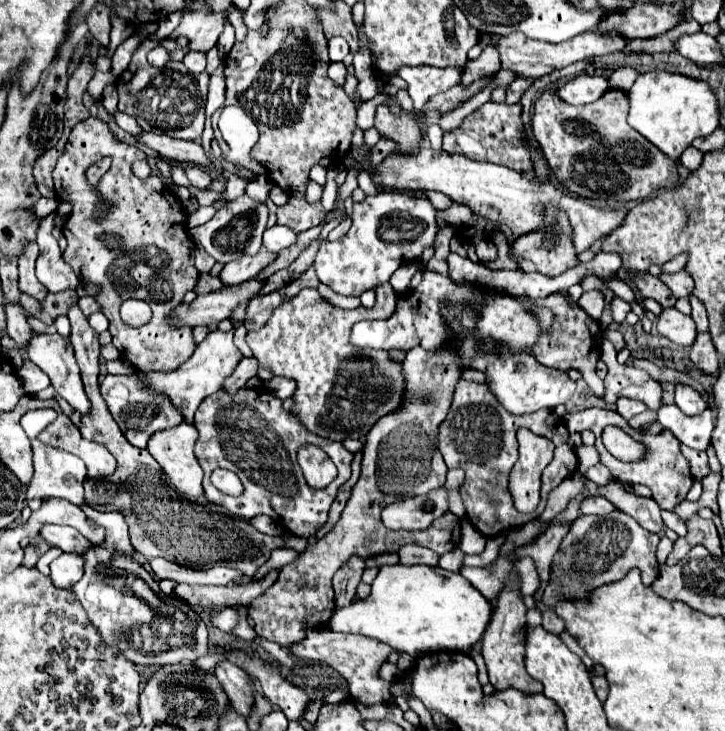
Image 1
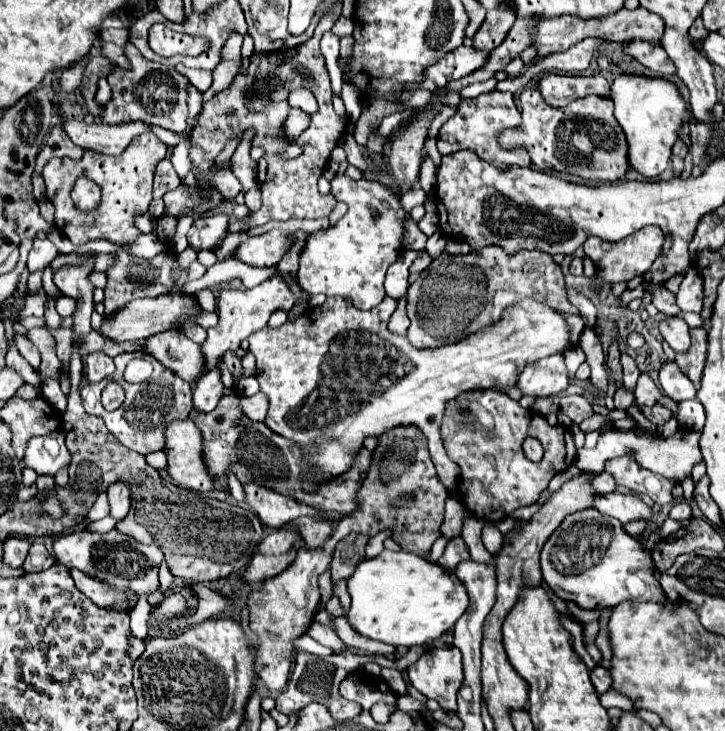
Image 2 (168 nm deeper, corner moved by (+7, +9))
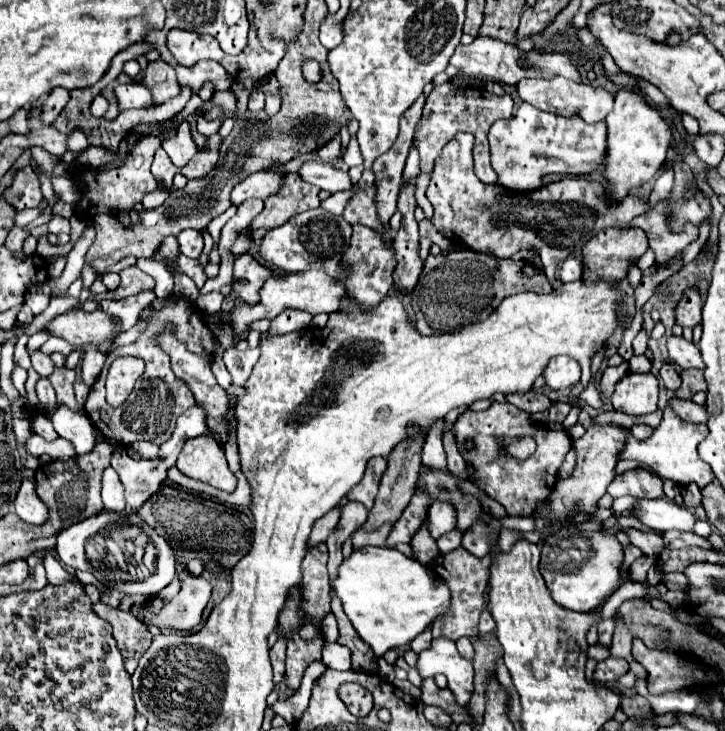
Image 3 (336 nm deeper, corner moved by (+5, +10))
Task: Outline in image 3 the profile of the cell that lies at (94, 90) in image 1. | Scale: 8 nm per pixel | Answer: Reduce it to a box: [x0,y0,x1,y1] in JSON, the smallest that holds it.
[68,128,88,152]

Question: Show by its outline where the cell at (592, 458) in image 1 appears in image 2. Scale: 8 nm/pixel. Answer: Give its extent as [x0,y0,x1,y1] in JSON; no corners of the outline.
[579,413,606,434]

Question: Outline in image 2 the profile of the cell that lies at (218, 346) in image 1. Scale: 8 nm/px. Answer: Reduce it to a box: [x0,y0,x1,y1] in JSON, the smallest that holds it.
[202,257,310,369]

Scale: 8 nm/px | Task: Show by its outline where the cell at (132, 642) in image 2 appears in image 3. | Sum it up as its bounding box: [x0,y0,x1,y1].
[94,602,152,674]

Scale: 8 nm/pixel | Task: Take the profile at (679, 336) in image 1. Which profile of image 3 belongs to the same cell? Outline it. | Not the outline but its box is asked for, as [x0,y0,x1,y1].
[666,336,704,368]

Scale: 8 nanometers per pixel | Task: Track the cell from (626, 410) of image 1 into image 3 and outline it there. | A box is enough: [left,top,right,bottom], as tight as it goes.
[612,374,659,416]

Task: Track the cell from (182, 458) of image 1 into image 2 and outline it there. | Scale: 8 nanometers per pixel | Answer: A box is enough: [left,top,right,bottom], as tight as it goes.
[164,421,214,493]

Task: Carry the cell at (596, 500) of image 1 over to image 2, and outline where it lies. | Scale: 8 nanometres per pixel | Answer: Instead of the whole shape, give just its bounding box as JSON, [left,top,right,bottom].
[594,493,654,525]

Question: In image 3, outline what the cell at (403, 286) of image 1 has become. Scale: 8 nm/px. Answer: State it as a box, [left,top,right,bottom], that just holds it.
[560,258,582,282]

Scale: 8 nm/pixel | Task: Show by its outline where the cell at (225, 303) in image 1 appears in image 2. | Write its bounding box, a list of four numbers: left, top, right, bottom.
[100,293,202,343]

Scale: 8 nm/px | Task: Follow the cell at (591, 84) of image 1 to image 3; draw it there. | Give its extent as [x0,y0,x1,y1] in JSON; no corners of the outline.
[518,76,614,122]

